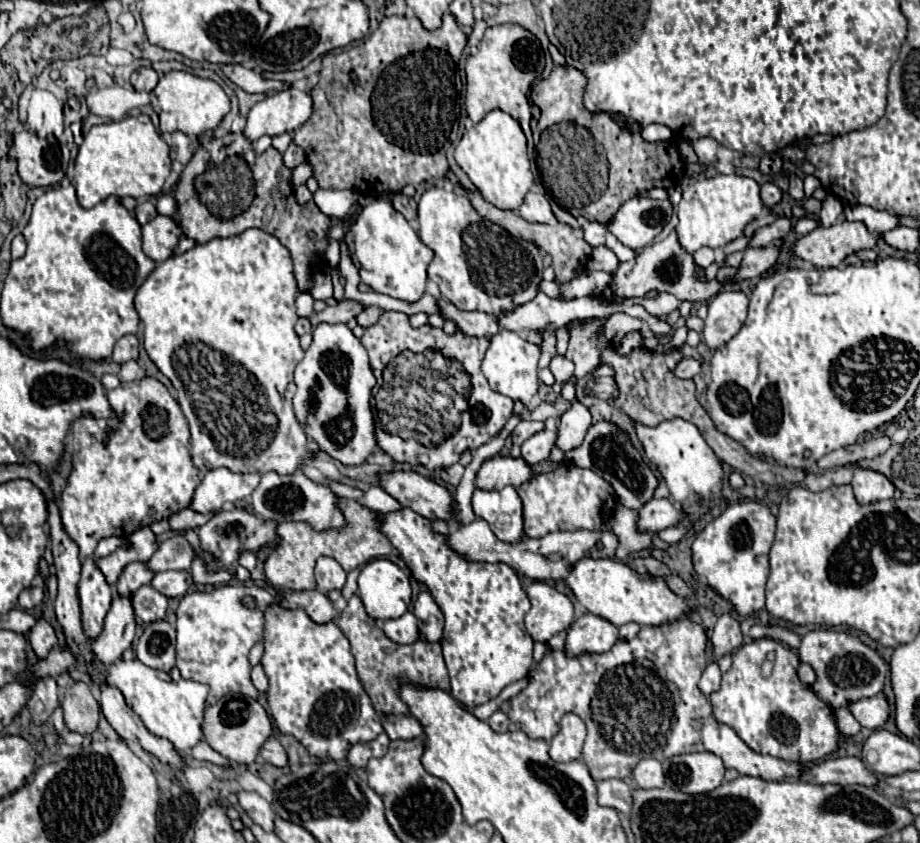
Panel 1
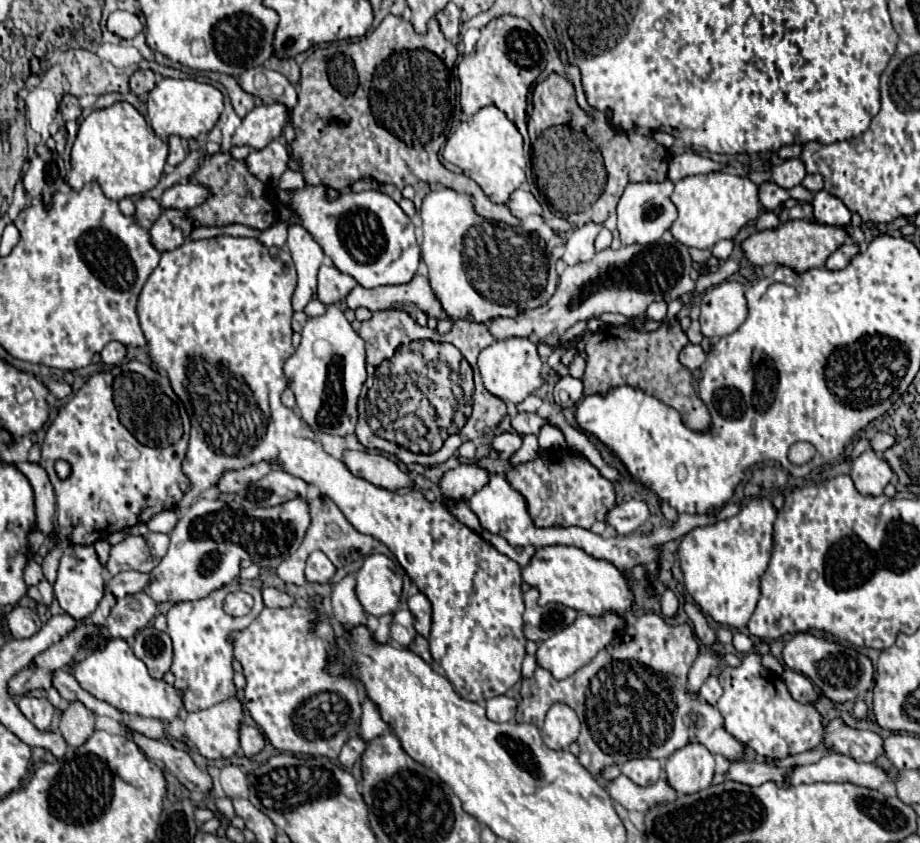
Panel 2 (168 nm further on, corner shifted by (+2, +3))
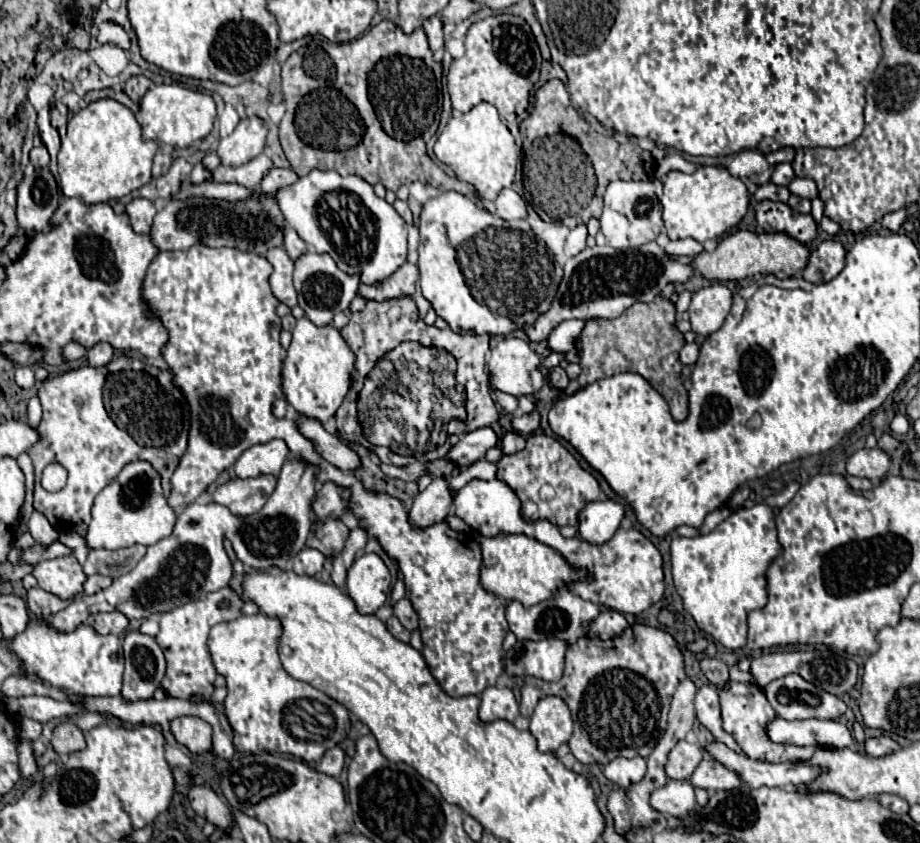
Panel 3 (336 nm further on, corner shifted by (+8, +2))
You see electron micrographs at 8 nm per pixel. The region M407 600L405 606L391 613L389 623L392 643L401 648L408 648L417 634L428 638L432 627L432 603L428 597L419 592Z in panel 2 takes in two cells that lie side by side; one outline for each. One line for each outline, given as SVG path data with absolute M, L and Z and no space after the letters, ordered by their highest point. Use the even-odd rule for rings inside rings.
M421 592L415 594L413 597L411 596L407 600L405 607L408 608L414 616L414 627L417 634L428 638L432 627L432 603L430 603L428 597Z
M405 606L397 608L397 611L391 614L392 620L389 623L389 632L392 643L397 647L408 648L408 645L417 636L414 616Z

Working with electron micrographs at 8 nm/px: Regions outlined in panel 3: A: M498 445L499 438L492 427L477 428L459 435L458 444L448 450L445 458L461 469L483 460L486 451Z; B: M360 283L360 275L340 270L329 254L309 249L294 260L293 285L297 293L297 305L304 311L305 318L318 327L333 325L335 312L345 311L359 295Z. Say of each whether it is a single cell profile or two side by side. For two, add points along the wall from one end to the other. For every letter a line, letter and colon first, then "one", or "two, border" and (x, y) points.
A: one
B: one

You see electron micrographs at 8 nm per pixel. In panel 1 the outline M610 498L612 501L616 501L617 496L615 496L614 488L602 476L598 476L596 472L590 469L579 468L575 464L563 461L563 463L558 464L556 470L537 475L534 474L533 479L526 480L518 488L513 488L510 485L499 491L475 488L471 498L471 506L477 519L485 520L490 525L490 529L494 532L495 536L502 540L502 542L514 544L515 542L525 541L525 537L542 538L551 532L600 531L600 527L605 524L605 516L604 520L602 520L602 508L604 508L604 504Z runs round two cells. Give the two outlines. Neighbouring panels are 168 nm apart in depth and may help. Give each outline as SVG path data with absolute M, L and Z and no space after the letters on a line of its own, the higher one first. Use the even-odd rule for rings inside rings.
M565 461L559 463L556 470L537 475L534 474L533 479L526 480L525 483L520 484L517 491L523 503L523 528L525 537L527 538L542 538L546 534L558 531L600 531L600 527L605 524L605 516L604 520L602 520L602 508L604 508L604 504L610 498L612 501L616 501L617 499L614 488L602 476L598 476L596 472L590 469L579 468L575 464Z
M510 485L499 491L475 488L471 506L477 519L485 520L502 542L525 541L523 503L517 488Z

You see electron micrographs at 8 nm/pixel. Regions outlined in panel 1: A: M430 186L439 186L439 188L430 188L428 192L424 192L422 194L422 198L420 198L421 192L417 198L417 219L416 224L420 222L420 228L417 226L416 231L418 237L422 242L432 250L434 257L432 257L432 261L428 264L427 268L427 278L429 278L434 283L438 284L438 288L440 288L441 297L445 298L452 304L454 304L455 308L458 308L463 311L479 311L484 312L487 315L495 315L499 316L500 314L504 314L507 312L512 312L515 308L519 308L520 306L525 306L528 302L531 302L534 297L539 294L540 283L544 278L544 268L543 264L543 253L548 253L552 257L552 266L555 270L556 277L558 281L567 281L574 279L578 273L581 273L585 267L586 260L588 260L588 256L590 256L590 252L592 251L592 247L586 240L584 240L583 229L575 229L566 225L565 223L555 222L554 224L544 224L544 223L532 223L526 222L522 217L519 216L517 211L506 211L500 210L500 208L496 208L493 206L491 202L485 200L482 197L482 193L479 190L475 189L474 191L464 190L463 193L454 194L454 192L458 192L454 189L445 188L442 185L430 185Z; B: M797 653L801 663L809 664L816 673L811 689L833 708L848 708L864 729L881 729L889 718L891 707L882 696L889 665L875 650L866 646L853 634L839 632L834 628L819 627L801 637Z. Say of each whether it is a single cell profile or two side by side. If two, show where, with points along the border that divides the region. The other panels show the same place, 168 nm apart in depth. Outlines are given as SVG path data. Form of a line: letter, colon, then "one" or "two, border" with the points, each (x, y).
A: two, border (463, 192), (471, 205), (484, 218), (504, 227), (512, 235), (532, 241), (543, 252)
B: two, border (881, 696), (861, 697), (856, 699), (848, 708)

